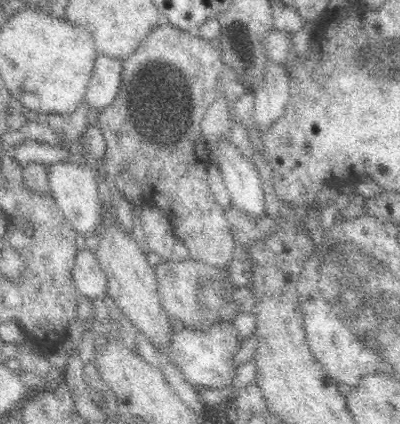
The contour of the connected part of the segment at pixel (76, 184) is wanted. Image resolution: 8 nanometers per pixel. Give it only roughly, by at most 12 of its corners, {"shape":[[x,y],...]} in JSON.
{"shape":[[91,161],[45,167],[50,194],[80,240],[100,199]]}

